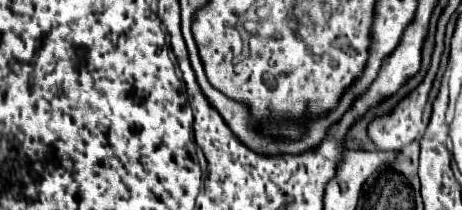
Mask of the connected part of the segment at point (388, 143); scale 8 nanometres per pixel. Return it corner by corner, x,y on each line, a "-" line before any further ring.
435,52
435,58
431,60
431,68
427,72
427,78
415,90
411,90
405,98
401,98
389,114
377,116
369,122
367,136
379,150
401,150
407,144
411,144
413,140
422,138
426,129
426,125
423,123
423,110
425,110
425,102
427,102
427,96
431,90
431,74
437,72
437,66
439,66
439,52

